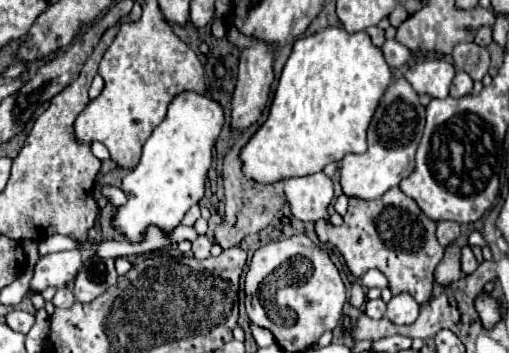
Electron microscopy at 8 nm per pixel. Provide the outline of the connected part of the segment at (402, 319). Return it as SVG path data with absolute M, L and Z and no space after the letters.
M401 293L395 295L387 303L387 319L393 321L395 325L411 325L419 315L419 303L409 295Z

